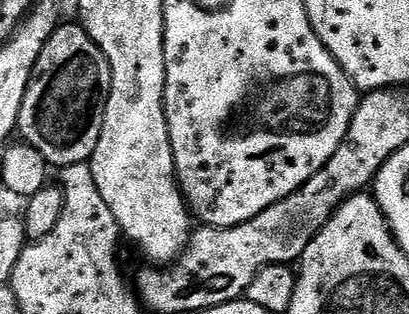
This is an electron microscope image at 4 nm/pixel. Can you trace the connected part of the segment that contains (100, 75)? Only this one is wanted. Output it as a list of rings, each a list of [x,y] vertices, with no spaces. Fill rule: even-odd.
[[[78,22],[60,23],[53,37],[45,41],[41,57],[37,57],[37,65],[25,89],[25,101],[21,101],[17,131],[22,142],[37,149],[52,168],[88,162],[93,149],[97,149],[97,137],[101,137],[110,88],[109,61],[93,37],[89,37]]]

